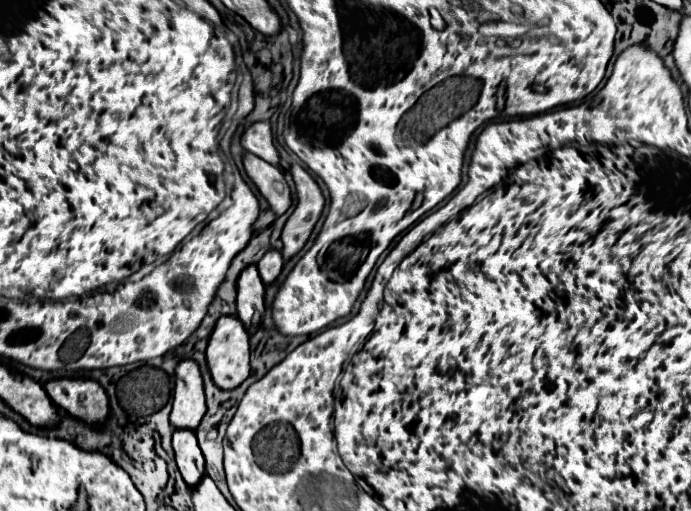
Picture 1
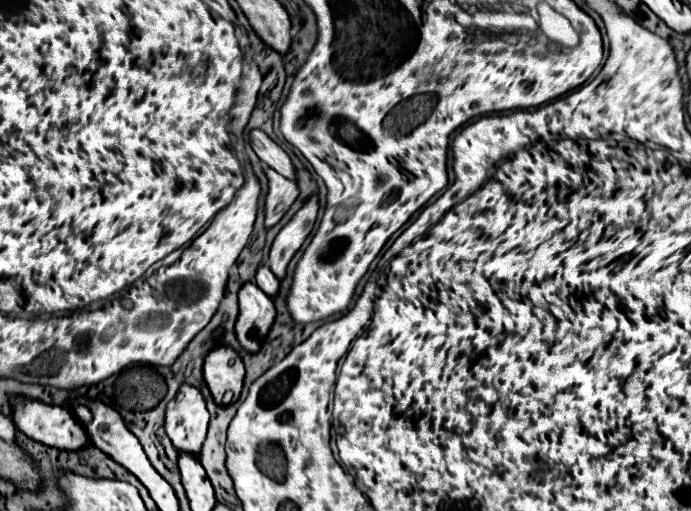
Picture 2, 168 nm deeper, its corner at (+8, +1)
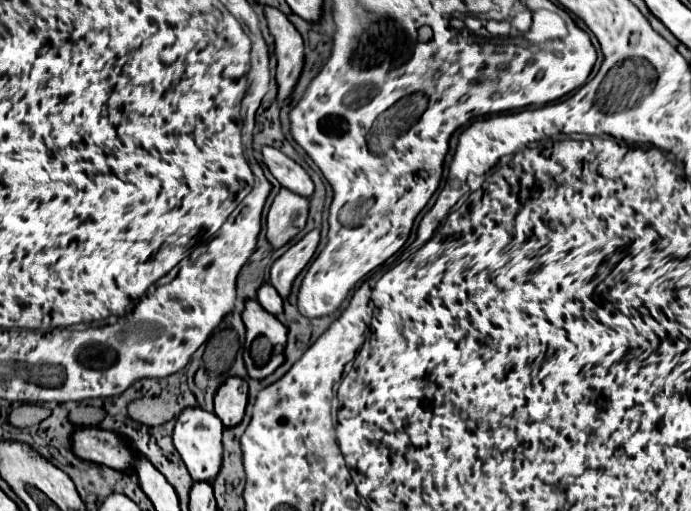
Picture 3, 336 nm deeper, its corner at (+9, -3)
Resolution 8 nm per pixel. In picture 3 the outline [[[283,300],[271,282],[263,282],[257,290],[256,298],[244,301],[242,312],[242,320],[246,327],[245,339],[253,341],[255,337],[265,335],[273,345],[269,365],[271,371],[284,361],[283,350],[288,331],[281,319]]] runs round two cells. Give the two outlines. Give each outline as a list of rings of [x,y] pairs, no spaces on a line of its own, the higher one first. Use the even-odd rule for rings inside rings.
[[[271,282],[261,284],[261,287],[257,290],[256,300],[259,301],[265,311],[268,311],[271,315],[281,317],[284,299],[279,295],[277,289],[271,285]]]
[[[256,298],[246,299],[245,307],[242,312],[242,320],[246,327],[245,339],[253,341],[259,335],[265,335],[271,345],[273,345],[273,353],[271,353],[271,365],[269,369],[273,371],[279,363],[284,361],[284,344],[287,342],[287,329],[281,317],[271,315],[265,311]]]

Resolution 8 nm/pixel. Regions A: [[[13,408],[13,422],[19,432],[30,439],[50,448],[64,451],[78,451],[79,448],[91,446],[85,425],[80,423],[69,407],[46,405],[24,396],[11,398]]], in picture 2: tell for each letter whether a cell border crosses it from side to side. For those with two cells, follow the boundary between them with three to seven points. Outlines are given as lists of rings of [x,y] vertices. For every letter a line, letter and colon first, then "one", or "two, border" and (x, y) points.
A: one

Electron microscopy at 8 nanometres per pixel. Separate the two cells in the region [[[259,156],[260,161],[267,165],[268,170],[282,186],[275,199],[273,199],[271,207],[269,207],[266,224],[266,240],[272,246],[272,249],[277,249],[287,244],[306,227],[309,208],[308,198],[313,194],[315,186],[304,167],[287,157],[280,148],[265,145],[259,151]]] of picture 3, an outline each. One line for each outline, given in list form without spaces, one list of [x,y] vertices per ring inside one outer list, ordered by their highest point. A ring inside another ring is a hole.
[[[263,146],[259,151],[260,161],[267,165],[273,177],[282,187],[293,193],[309,198],[315,190],[311,176],[302,165],[282,153],[280,148]]]
[[[281,187],[267,213],[266,240],[277,249],[287,244],[306,227],[308,198]]]

